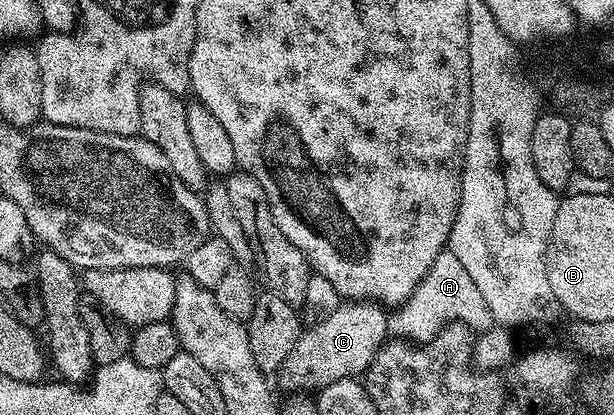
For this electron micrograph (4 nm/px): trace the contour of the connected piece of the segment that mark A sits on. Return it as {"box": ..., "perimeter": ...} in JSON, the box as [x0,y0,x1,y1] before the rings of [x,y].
{"box":[387,248,495,345],"perimeter":[[[449,248],[437,254],[432,268],[425,274],[424,280],[413,290],[412,296],[387,319],[387,333],[394,338],[422,345],[428,343],[453,322],[468,326],[476,334],[493,329],[495,325],[491,309],[473,283],[464,264],[457,259]]]}

